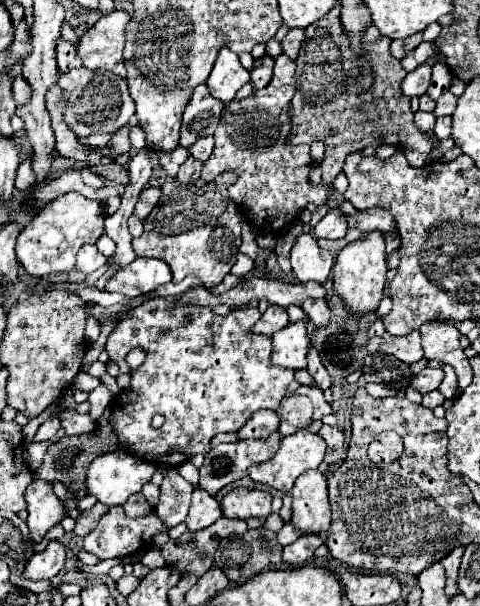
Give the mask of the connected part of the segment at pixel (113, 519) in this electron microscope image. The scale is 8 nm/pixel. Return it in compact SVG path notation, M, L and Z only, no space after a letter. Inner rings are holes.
M112 506L98 522L98 526L84 538L84 550L94 554L98 560L108 558L124 558L138 552L144 552L152 544L152 536L156 532L168 532L166 526L160 522L160 518L152 512L144 518L128 518L124 516L122 506Z

